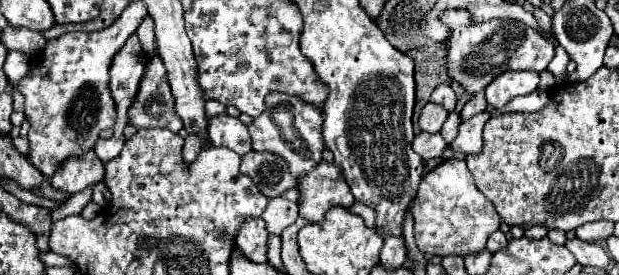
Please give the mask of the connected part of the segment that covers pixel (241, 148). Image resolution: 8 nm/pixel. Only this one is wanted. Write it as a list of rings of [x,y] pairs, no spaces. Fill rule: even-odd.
[[[227,113],[211,117],[207,133],[213,147],[227,147],[233,149],[237,155],[245,155],[251,151],[251,137],[247,125],[243,125],[237,117],[231,117]]]

